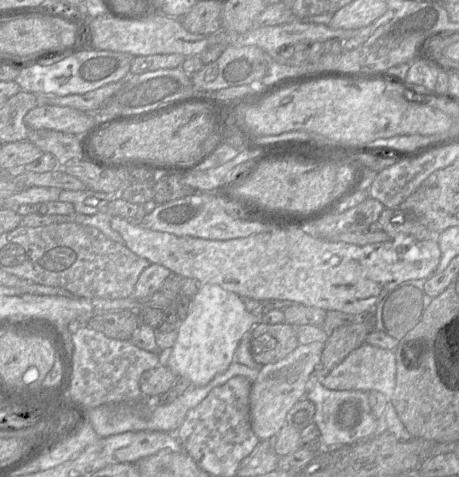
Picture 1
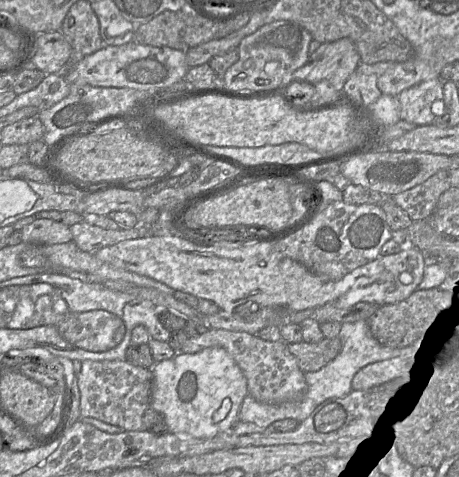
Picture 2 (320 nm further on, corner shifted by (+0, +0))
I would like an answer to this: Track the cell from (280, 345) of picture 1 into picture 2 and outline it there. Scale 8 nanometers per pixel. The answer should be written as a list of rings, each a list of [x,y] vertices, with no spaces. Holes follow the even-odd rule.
[[[339,337],[323,338],[318,342],[297,342],[287,344],[287,349],[296,359],[298,367],[303,372],[317,370],[329,362],[340,350]]]

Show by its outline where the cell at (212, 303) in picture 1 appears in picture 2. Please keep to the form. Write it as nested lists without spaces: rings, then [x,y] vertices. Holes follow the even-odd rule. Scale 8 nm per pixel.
[[[210,347],[194,354],[176,353],[171,359],[156,362],[152,368],[150,407],[161,414],[167,431],[209,439],[231,428],[237,421],[241,404],[248,394],[247,380],[233,357],[223,348]]]

